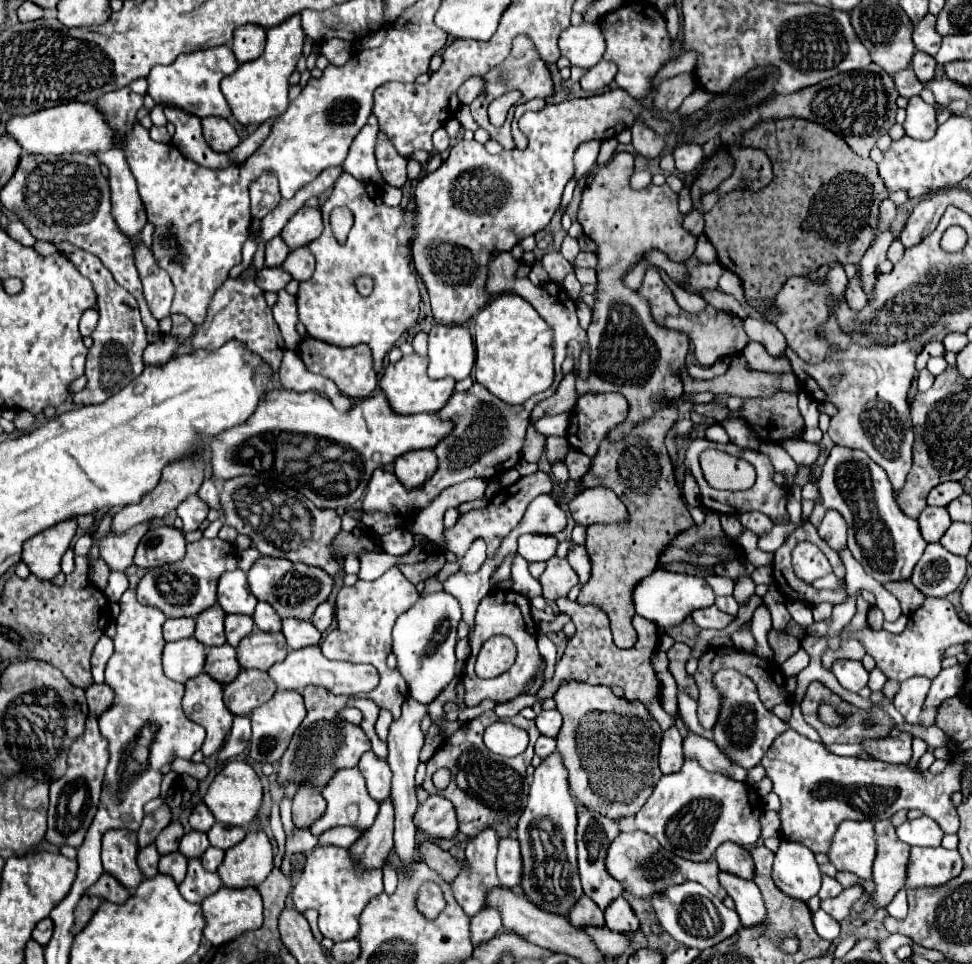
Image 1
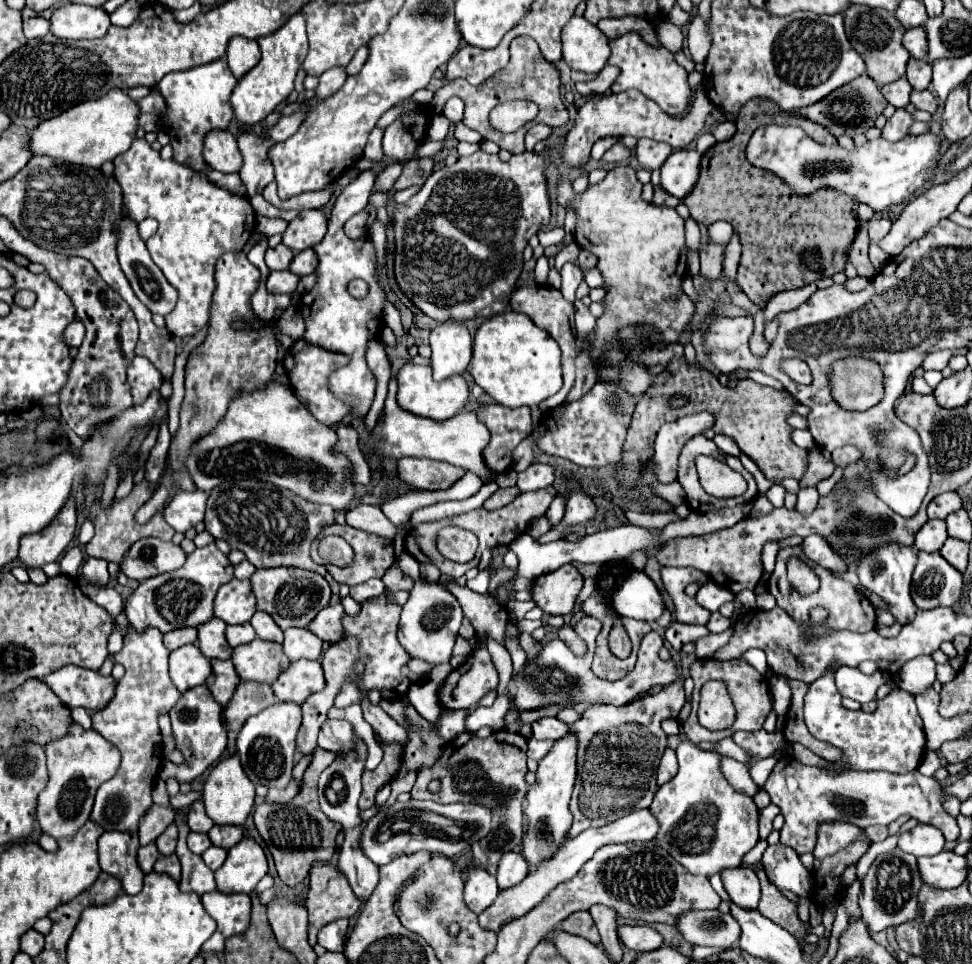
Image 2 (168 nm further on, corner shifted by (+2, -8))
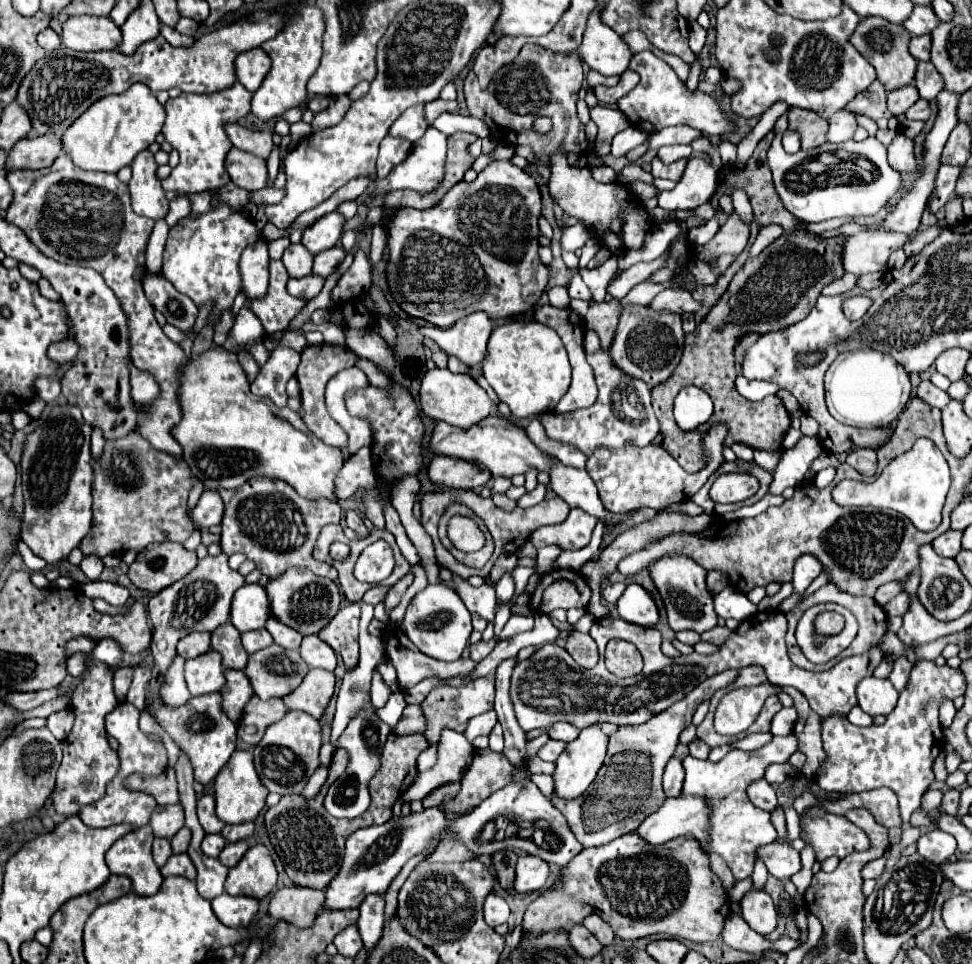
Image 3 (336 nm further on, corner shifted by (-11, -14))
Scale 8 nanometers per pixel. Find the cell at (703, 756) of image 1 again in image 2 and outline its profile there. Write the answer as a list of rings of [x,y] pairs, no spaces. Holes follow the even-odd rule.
[[[724,758],[722,760],[722,772],[728,780],[728,784],[736,790],[736,792],[742,792],[742,794],[748,794],[748,796],[754,796],[760,788],[756,786],[756,782],[750,778],[750,772],[744,764],[736,762],[734,758]]]

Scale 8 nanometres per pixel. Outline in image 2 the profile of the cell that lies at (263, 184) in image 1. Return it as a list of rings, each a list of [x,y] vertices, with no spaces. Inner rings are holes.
[[[242,132],[236,140],[238,140],[238,150],[244,156],[240,178],[248,188],[248,196],[260,194],[262,188],[274,180],[274,168],[272,162],[268,160],[268,148],[275,142],[264,140],[250,132]]]

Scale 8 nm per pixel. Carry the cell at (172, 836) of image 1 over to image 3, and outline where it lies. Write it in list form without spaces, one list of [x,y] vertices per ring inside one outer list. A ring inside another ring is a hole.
[[[183,826],[183,830],[179,830],[179,834],[175,834],[175,836],[171,838],[171,848],[173,848],[173,854],[187,852],[189,840],[191,840],[191,832]]]

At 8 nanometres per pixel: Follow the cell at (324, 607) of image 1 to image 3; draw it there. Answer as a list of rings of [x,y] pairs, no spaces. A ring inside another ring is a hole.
[[[349,604],[339,610],[317,636],[341,654],[347,670],[353,670],[359,662],[359,604]]]

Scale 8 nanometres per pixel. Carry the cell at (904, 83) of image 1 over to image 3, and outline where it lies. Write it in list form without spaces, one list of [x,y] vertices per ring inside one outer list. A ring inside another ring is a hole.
[[[907,84],[899,90],[889,92],[887,100],[889,100],[889,110],[895,116],[901,116],[901,114],[905,114],[905,110],[909,110],[909,106],[913,106],[919,100],[919,94],[917,94],[917,88],[913,84]]]

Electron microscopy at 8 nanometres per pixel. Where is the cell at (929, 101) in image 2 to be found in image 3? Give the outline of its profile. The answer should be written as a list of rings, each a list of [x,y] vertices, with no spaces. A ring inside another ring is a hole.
[[[919,98],[907,112],[905,112],[907,118],[911,120],[927,120],[931,116],[931,102]]]

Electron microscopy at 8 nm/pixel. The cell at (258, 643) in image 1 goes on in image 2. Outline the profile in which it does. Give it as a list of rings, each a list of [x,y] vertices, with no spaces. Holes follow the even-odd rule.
[[[260,638],[238,646],[232,654],[232,662],[242,680],[256,680],[264,684],[272,684],[290,666],[282,644]]]

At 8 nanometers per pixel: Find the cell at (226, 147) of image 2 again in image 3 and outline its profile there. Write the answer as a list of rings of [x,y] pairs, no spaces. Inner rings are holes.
[[[231,148],[225,160],[225,168],[231,180],[245,190],[261,190],[267,186],[267,166],[261,158],[243,152],[239,148]]]

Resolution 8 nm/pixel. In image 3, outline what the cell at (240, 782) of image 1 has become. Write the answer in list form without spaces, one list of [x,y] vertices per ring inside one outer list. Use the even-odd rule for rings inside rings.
[[[237,750],[231,760],[225,764],[225,768],[215,778],[215,802],[217,802],[217,816],[225,824],[243,824],[253,822],[259,812],[265,806],[267,798],[265,786],[261,786],[261,780],[257,778],[255,766],[253,766],[253,754]]]

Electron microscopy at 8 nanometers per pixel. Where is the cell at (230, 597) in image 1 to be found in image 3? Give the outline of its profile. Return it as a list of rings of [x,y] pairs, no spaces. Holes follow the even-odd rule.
[[[245,584],[241,586],[241,590],[237,590],[231,604],[231,624],[239,632],[263,628],[269,616],[271,608],[261,584]]]

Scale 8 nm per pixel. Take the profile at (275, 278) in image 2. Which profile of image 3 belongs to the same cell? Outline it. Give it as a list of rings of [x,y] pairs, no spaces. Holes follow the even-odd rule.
[[[305,276],[305,278],[289,278],[287,282],[287,290],[291,296],[297,296],[297,298],[305,298],[305,300],[311,300],[313,296],[317,296],[323,288],[323,278],[319,276]]]

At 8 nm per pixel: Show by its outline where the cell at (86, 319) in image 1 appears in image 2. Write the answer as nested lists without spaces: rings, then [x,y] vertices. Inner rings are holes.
[[[74,320],[62,334],[64,342],[70,346],[70,348],[78,348],[84,340],[84,324],[78,324],[78,320]]]

